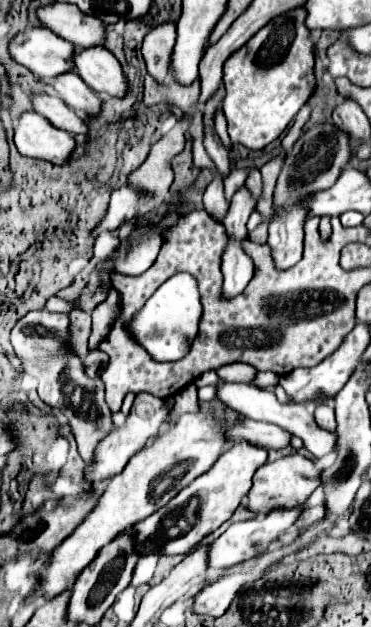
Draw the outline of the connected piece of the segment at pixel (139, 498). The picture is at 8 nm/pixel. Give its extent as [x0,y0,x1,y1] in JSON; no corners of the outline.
[34,402,238,600]

